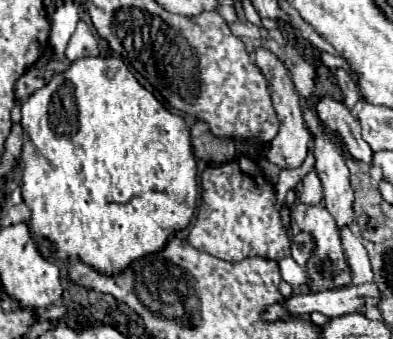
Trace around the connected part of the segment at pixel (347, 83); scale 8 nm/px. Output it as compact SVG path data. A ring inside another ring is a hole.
M338 68L338 70L336 70L336 80L338 80L338 86L340 86L342 92L344 92L344 104L346 104L348 108L352 108L352 106L358 102L358 98L360 98L356 82L350 78L350 74L348 74L344 68Z

